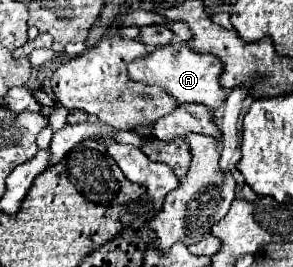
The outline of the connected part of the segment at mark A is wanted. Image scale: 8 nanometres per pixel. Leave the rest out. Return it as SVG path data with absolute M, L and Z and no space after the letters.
M177 37L169 45L157 47L145 57L131 61L127 65L127 71L133 81L145 83L145 85L157 85L169 95L173 95L179 103L203 103L213 109L219 109L225 101L225 93L219 85L219 75L223 71L221 61L217 61L217 57L207 55L207 53L205 55L195 53Z

